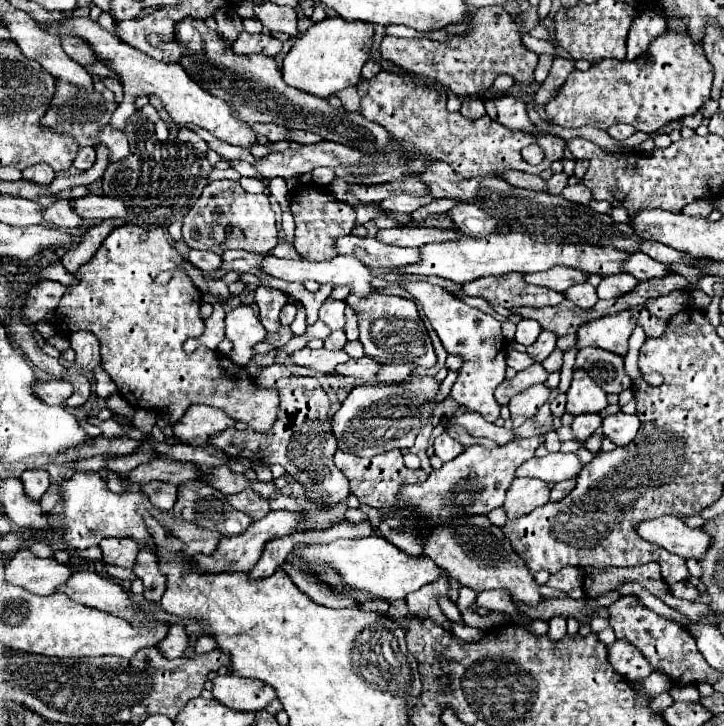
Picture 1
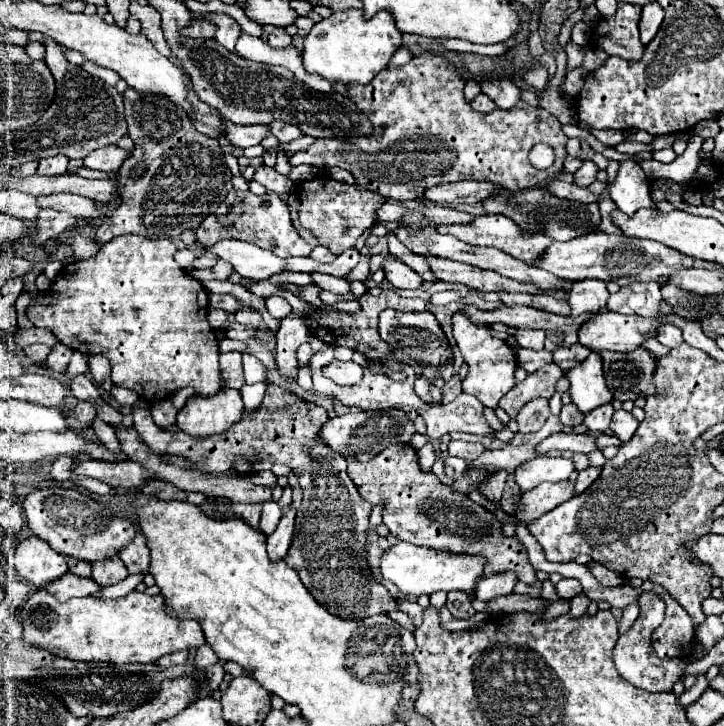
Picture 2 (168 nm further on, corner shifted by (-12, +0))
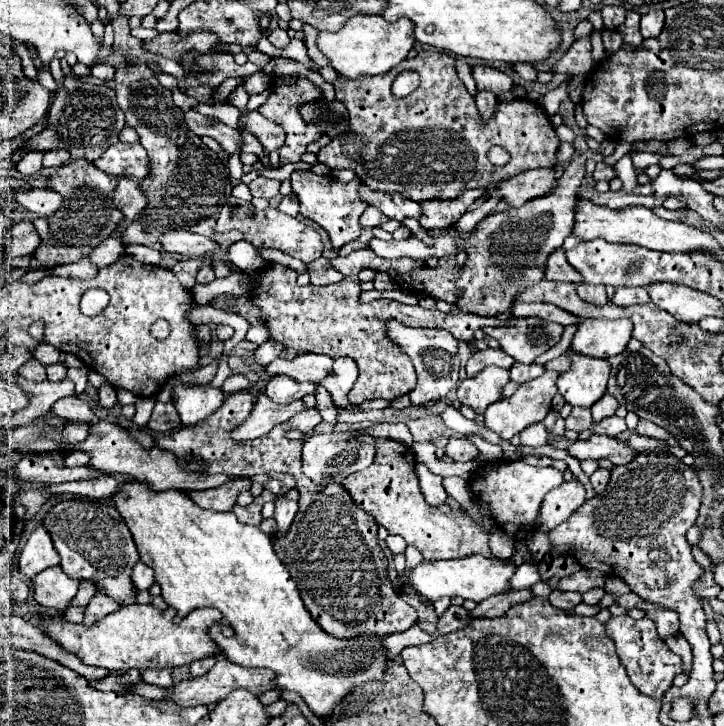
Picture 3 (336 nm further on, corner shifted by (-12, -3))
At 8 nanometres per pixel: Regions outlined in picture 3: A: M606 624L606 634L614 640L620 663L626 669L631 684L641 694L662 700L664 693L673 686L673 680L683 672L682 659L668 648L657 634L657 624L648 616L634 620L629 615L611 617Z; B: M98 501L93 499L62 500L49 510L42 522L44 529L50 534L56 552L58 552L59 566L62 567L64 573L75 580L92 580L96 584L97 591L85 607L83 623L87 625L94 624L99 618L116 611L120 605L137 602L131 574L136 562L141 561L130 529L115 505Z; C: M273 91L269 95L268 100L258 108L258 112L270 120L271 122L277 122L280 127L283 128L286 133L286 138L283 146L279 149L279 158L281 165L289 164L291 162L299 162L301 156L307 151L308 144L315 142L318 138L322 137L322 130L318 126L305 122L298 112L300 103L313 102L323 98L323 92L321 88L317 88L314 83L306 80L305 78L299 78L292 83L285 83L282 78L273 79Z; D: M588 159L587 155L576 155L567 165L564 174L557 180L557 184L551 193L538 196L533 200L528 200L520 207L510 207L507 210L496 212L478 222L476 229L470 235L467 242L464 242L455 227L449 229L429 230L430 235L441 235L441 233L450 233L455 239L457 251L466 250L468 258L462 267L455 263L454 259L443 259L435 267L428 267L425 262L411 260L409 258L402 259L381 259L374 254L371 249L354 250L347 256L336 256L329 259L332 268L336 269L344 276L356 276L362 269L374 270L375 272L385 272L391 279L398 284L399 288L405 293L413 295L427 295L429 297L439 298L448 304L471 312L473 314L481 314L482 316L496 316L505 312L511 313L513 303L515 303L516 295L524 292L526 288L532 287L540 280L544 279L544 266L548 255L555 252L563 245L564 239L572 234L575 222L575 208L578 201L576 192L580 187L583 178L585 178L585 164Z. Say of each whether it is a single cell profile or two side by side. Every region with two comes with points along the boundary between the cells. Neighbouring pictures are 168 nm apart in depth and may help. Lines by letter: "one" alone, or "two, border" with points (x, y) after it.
A: one
B: two, border (97, 589), (100, 588), (120, 604)
C: one
D: one

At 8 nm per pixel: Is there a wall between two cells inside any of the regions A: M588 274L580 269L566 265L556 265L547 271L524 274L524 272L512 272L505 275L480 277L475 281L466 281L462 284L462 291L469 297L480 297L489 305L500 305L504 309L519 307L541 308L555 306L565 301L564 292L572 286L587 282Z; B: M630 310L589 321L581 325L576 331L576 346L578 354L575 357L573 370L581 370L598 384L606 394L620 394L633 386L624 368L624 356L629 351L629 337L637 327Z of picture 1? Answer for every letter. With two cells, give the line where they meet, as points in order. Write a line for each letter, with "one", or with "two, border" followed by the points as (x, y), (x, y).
A: two, border (526, 274), (525, 278), (530, 283), (547, 286), (563, 294)
B: two, border (579, 349), (584, 346), (597, 346), (619, 354), (622, 357)

